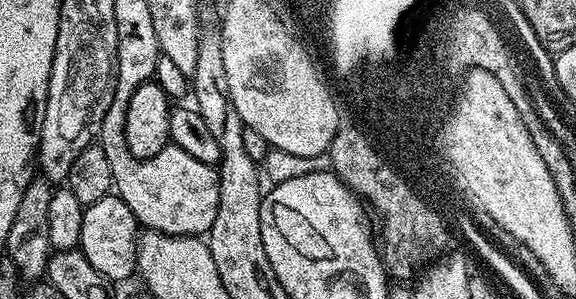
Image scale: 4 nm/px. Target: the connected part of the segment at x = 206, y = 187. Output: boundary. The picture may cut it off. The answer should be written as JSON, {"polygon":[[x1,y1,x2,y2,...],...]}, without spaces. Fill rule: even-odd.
{"polygon":[[169,146,153,160,137,163,135,167,132,180,115,177,114,192,130,206,137,225,167,236,203,237,208,233,218,214,220,197,220,173,213,165,186,154,186,150]]}

